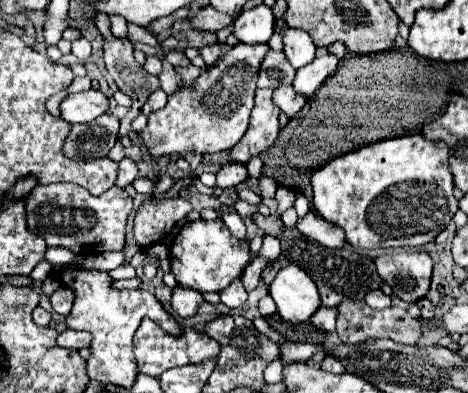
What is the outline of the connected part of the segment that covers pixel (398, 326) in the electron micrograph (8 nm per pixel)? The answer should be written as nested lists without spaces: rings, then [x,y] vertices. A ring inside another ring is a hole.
[[[351,298],[343,300],[339,306],[337,334],[339,334],[341,342],[345,342],[345,344],[359,344],[369,338],[391,338],[401,344],[417,344],[419,338],[423,336],[419,322],[415,318],[411,318],[405,308],[389,306],[383,310],[375,310],[375,308],[367,306],[363,300],[351,300]]]

